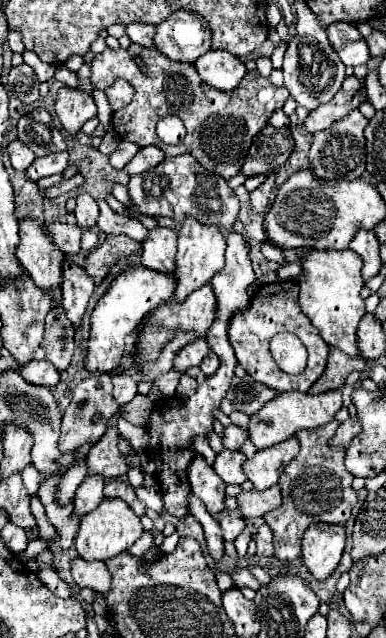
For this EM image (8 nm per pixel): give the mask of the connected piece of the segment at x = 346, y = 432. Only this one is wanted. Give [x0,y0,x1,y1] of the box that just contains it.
[330,416,360,446]

